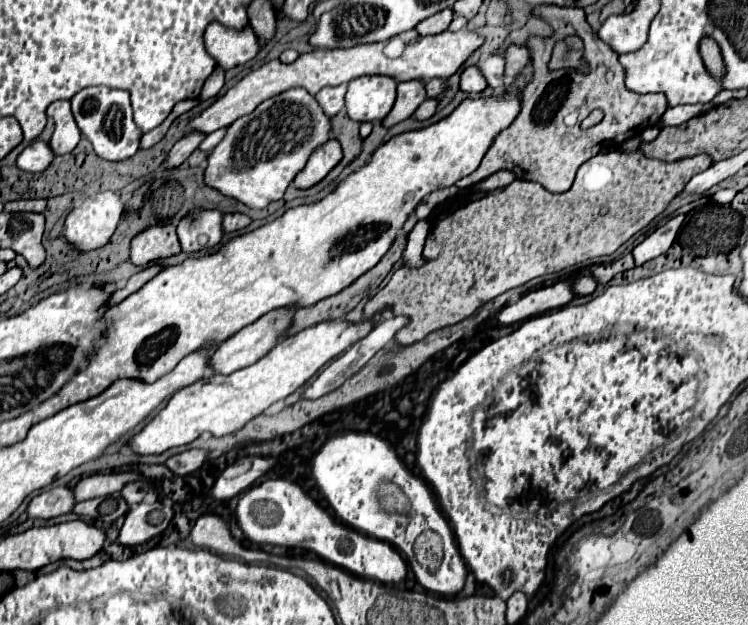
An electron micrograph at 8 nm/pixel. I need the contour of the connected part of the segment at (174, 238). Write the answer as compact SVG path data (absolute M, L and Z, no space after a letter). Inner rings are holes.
M152 225L140 231L130 243L130 261L134 265L148 265L158 259L180 253L180 243L174 225Z

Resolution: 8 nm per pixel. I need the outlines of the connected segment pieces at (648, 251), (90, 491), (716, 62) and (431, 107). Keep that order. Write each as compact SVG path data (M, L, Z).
M684 215L672 217L670 223L658 227L658 229L656 229L652 235L648 235L640 245L636 245L634 251L632 251L636 265L644 265L646 261L664 255L664 253L670 249L670 245L674 243L676 233L678 233L678 229L682 227L682 221L684 221Z
M110 473L110 475L90 475L90 477L82 477L74 487L74 499L76 501L86 501L86 499L94 499L94 497L108 497L112 493L118 493L124 483L128 481L136 481L136 479L144 479L136 473Z
M704 37L700 41L700 55L702 55L704 65L706 65L706 69L710 71L712 77L722 77L726 73L720 47L718 47L718 43L712 37Z
M428 97L428 99L426 99L426 101L416 109L416 113L414 113L414 115L416 115L418 119L428 119L428 117L432 117L432 115L434 115L436 107L438 107L438 101Z

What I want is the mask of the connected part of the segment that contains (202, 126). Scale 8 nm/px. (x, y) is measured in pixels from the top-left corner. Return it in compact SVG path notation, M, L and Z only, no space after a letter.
M404 31L400 35L396 35L396 39L400 39L404 43L402 53L400 55L388 55L386 47L390 45L390 41L374 43L370 45L370 49L364 51L364 45L358 47L338 47L338 49L316 49L310 53L300 55L294 63L286 65L280 59L272 59L268 63L264 63L262 67L250 71L242 81L238 81L232 89L228 89L222 97L218 97L206 111L202 111L190 125L188 129L198 129L204 133L212 133L220 127L228 127L230 123L234 123L238 117L248 115L256 105L260 105L262 101L280 95L282 91L288 91L292 87L304 87L310 95L316 95L322 87L326 85L340 85L340 83L348 83L350 79L362 77L362 75L388 75L394 77L398 81L410 81L410 79L422 79L422 81L430 81L434 77L446 79L450 75L454 75L458 71L458 67L470 57L470 53L474 49L478 49L482 45L482 37L478 37L472 31L444 31L444 33L429 35L422 37L416 31Z

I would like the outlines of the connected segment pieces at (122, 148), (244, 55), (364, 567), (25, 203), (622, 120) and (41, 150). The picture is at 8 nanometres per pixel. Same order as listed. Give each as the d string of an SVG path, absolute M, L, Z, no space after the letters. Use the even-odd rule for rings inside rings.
M86 87L78 91L72 99L72 113L80 127L80 131L92 143L96 155L108 161L120 161L138 151L142 131L136 127L132 117L132 103L130 95L124 89L110 89L110 87Z
M212 21L204 31L204 43L206 51L216 59L222 69L244 65L260 51L260 39L250 23L238 31Z
M268 479L240 493L234 515L238 527L252 543L302 547L302 550L314 552L319 558L336 567L380 583L400 583L406 577L408 567L402 555L390 543L366 537L338 523L332 515L328 515L326 509L322 509L314 499L310 499L300 485L288 479Z
M18 199L18 201L8 201L4 205L4 211L14 213L14 211L44 211L46 209L46 199Z
M536 5L532 15L538 19L544 19L552 27L550 39L532 35L526 41L526 47L532 53L534 73L536 75L540 73L540 83L530 83L526 87L526 91L522 93L520 115L512 123L512 127L504 129L496 137L496 143L492 143L492 151L488 151L488 155L484 155L484 163L480 163L480 167L472 175L456 181L458 189L472 187L496 171L508 169L508 171L514 171L518 179L536 181L542 187L546 187L550 193L568 191L574 181L576 169L584 161L588 161L588 157L596 155L598 151L602 151L606 147L618 147L620 143L640 135L644 129L656 125L660 121L660 115L668 109L664 95L660 95L660 93L638 95L626 87L624 69L618 63L618 55L592 33L590 25L586 23L584 9ZM572 33L578 33L584 41L582 59L584 59L584 65L588 67L588 71L586 73L568 73L566 69L550 71L548 59L550 59L550 51L554 47L554 37L562 39ZM592 109L602 109L606 115L600 121L600 125L582 131L580 121ZM572 111L580 113L578 121L576 121L576 125L566 125L564 119Z
M34 141L30 143L16 159L16 165L24 171L44 171L50 161L54 159L54 153L50 151L48 143L44 141Z

